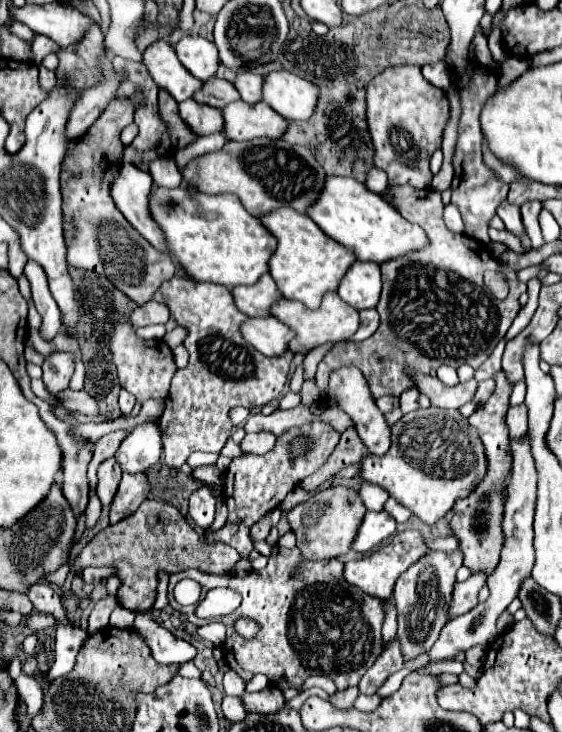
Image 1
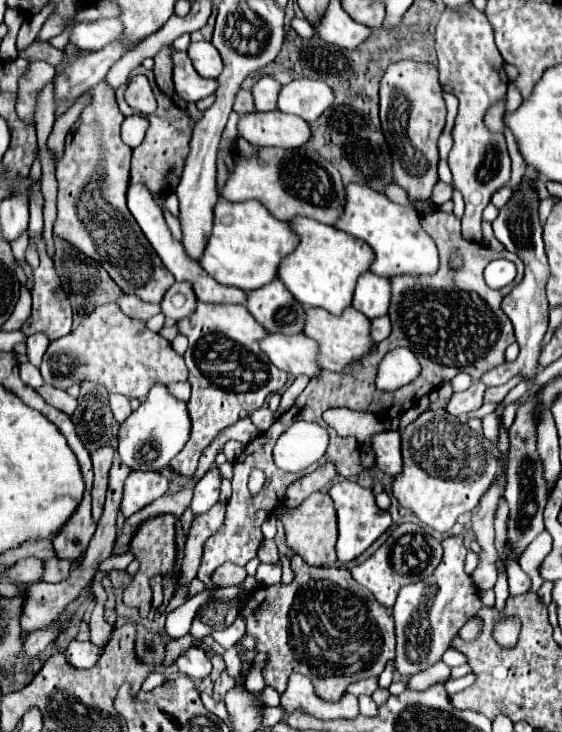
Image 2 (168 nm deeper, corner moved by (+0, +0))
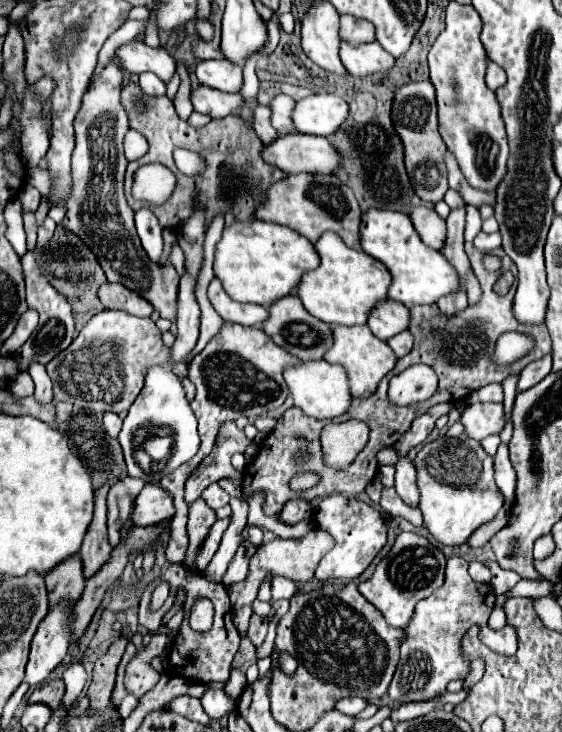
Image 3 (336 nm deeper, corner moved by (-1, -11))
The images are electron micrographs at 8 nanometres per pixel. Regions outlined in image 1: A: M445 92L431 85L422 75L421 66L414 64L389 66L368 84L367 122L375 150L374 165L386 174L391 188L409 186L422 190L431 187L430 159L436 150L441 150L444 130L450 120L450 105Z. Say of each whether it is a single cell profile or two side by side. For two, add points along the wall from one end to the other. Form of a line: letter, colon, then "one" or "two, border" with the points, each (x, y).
A: one

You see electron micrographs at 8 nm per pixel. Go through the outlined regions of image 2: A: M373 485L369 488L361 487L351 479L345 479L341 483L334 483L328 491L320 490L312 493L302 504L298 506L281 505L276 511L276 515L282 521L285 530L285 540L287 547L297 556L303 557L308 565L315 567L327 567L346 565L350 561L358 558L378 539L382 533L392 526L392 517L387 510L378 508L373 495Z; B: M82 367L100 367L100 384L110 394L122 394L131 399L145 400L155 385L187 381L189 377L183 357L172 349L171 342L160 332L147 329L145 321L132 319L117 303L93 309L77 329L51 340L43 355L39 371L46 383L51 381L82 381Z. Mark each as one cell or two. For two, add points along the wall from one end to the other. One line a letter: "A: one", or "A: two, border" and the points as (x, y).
A: two, border (327, 491), (332, 499), (336, 514), (338, 535), (336, 537), (335, 550), (337, 562)
B: one

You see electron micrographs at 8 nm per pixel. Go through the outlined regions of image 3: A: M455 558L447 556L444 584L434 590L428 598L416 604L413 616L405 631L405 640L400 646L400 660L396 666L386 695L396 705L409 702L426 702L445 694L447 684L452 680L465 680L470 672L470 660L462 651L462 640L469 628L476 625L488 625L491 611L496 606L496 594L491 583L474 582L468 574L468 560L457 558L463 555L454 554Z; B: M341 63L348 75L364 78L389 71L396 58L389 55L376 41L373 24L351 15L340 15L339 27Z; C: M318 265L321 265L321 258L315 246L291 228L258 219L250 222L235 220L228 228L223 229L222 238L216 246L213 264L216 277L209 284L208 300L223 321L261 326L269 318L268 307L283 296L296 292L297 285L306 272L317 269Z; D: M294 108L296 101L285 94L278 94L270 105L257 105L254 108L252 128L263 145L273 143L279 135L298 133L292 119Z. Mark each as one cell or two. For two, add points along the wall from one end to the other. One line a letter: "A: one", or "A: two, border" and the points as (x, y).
A: one
B: two, border (375, 41), (355, 45), (345, 41), (341, 42)
C: two, border (217, 277), (230, 297), (241, 302), (258, 303), (267, 308)
D: two, border (269, 105), (271, 125), (279, 134)

